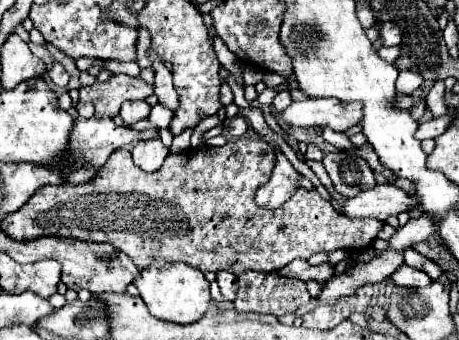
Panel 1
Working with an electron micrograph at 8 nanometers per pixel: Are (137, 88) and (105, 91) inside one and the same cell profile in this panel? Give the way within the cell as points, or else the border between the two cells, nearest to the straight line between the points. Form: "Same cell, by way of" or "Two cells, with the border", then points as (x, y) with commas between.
Same cell, by way of (130, 93)

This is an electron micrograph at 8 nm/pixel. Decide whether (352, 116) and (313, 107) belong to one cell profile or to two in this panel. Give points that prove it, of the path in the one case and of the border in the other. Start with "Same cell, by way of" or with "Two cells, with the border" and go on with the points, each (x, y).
Same cell, by way of (333, 111)

